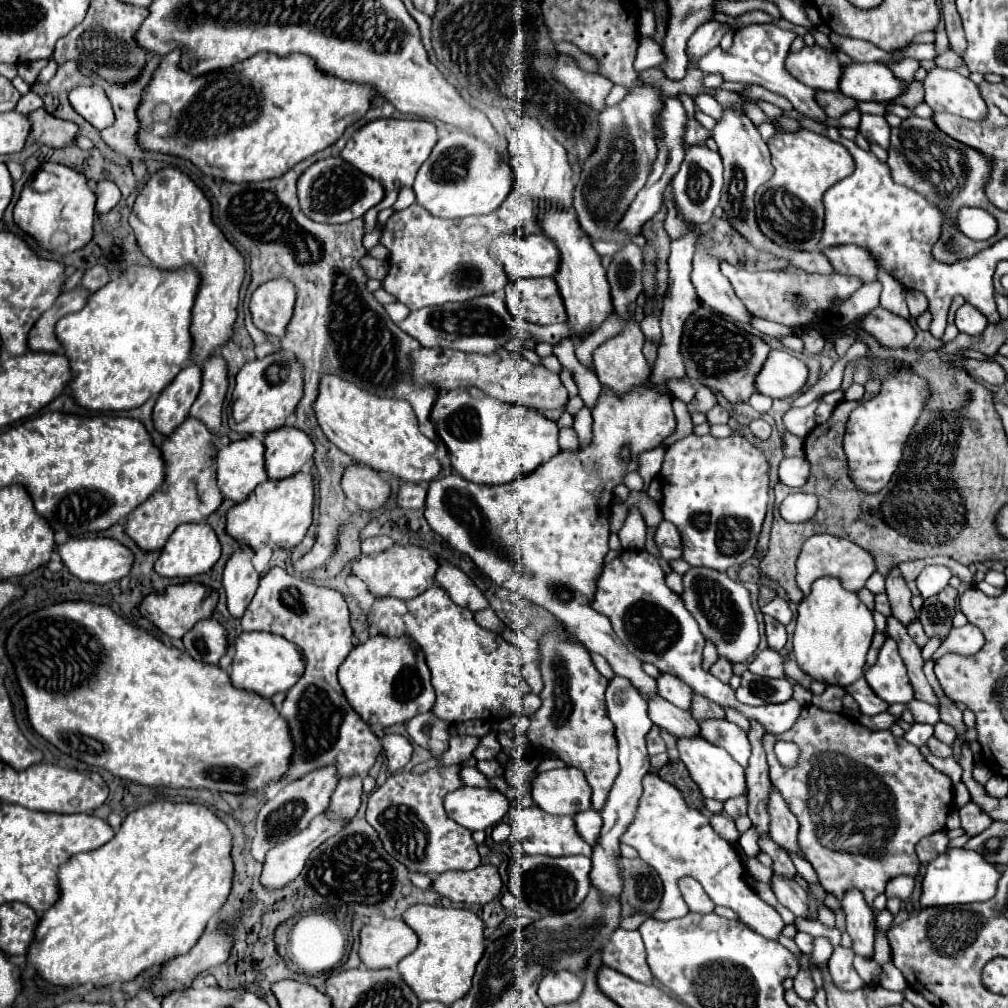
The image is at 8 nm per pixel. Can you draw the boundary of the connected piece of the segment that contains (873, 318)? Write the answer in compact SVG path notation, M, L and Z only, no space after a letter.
M883 307L867 313L861 321L861 327L887 347L907 347L915 339L915 327L911 325L911 321Z

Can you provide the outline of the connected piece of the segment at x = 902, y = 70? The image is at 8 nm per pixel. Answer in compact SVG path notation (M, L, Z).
M901 61L901 63L881 62L897 75L897 79L899 79L901 83L907 83L907 85L915 79L915 71L919 69L919 63L917 63L917 61Z

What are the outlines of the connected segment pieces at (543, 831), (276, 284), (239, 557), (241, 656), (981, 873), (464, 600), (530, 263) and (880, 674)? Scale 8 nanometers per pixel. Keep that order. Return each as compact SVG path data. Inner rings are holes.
M539 807L519 809L519 815L527 815L527 823L531 823L531 831L527 839L521 843L525 853L549 857L565 857L565 855L591 857L593 849L577 833L573 817L549 815L545 811L541 815Z
M273 279L255 289L251 297L251 315L257 329L283 339L285 329L293 317L297 289L289 279Z
M241 545L233 551L229 557L225 571L223 571L223 587L227 593L227 607L233 617L241 617L245 613L245 607L253 599L257 591L259 573L255 571L251 559L255 551Z
M243 631L235 639L235 657L231 667L231 683L237 689L255 691L263 697L273 697L279 691L289 691L305 671L305 659L299 647L281 635L267 631Z
M965 847L949 849L941 855L937 855L925 873L923 879L923 893L921 893L921 905L953 905L953 903L975 903L975 901L987 901L995 895L997 881L1001 879L1001 873L997 865L989 863L981 853Z
M441 559L441 567L435 575L435 581L439 583L439 587L449 591L453 603L457 603L459 607L465 607L473 613L489 609L489 601L485 599L481 589L459 567L453 567Z
M543 233L499 235L489 243L489 249L511 281L553 277L559 265L559 251Z
M891 637L883 643L877 663L865 671L865 679L875 695L887 703L909 703L913 699L913 687Z

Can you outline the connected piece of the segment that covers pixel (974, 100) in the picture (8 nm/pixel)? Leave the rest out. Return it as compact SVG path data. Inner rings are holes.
M935 67L925 77L923 85L925 103L935 113L953 113L973 121L981 121L987 117L987 103L981 97L979 85L975 85L969 77Z

